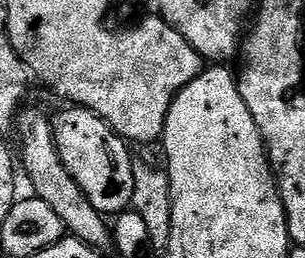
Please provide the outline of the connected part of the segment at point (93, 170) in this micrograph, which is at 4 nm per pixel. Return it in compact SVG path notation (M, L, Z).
M70 104L62 109L66 110L60 111L58 115L56 113L53 115L52 132L56 140L56 148L60 152L60 160L64 160L64 168L68 168L72 180L76 180L76 184L80 184L80 192L84 192L84 196L88 196L92 208L96 208L103 216L118 214L121 210L129 211L134 191L135 159L130 158L131 147L126 139L119 136L105 120L96 116L96 112L92 112L88 108Z

